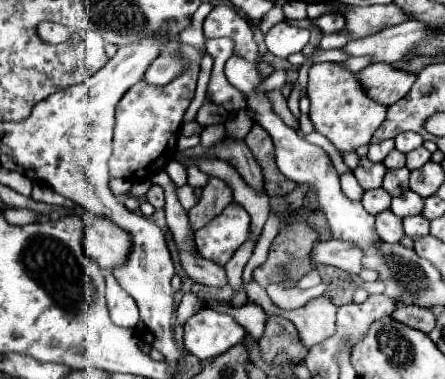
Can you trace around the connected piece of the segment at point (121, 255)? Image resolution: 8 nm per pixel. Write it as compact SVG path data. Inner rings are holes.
M91 219L85 231L87 255L107 271L115 271L129 257L129 247L133 247L133 237L129 231L117 227L109 219Z

